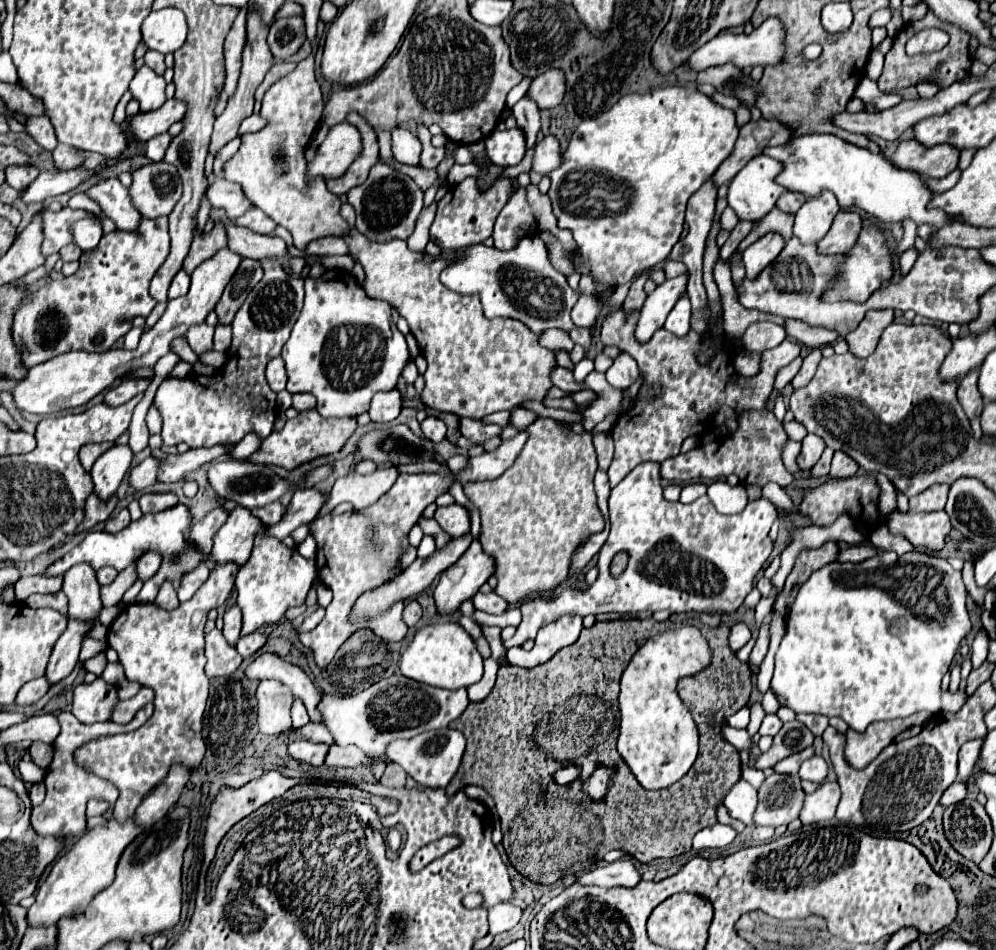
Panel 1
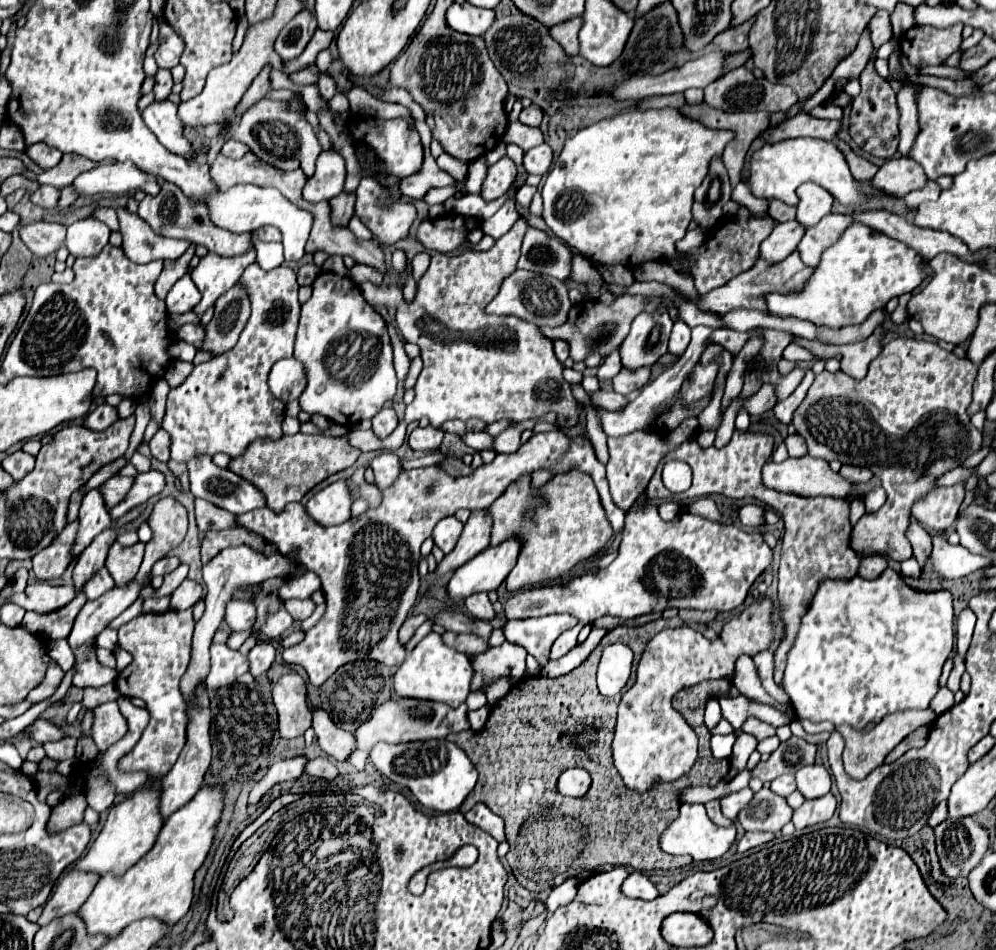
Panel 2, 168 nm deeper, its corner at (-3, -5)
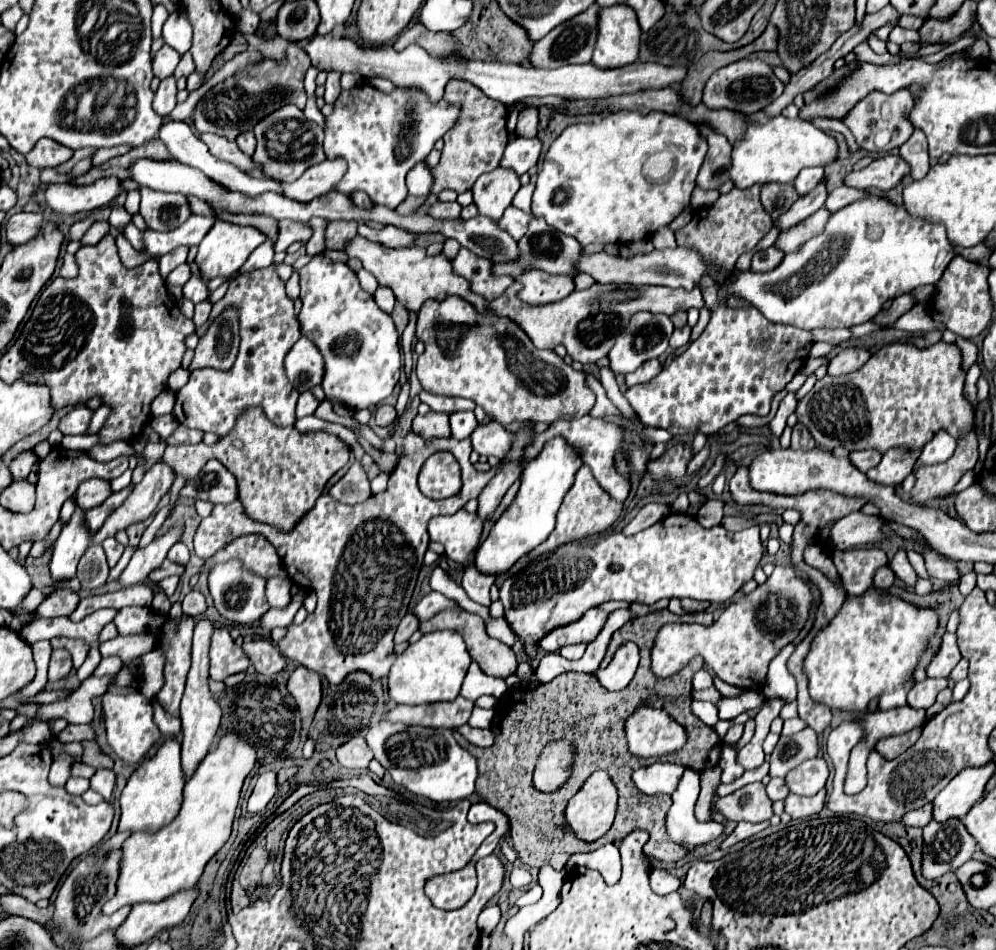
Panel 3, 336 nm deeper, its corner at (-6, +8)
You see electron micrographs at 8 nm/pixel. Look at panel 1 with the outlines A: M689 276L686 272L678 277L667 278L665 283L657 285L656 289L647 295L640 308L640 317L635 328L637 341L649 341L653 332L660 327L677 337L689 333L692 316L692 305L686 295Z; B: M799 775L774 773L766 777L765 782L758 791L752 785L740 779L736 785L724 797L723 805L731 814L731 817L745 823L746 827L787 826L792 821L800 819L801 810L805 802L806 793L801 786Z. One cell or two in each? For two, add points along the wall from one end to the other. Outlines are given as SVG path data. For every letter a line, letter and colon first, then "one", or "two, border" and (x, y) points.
A: two, border (685, 294), (668, 312), (663, 324), (664, 326)
B: two, border (758, 791), (756, 809), (753, 813), (753, 821), (756, 825)

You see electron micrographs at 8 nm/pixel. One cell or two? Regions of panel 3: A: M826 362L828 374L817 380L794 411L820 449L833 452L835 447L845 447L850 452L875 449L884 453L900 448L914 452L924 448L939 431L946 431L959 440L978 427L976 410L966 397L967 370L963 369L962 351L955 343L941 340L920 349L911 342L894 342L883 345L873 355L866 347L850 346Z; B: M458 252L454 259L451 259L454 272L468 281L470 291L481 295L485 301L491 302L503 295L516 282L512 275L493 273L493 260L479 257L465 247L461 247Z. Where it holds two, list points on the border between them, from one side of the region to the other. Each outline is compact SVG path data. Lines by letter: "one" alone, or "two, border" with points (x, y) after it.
A: two, border (871, 355), (860, 367), (851, 372), (837, 375), (827, 374)
B: one

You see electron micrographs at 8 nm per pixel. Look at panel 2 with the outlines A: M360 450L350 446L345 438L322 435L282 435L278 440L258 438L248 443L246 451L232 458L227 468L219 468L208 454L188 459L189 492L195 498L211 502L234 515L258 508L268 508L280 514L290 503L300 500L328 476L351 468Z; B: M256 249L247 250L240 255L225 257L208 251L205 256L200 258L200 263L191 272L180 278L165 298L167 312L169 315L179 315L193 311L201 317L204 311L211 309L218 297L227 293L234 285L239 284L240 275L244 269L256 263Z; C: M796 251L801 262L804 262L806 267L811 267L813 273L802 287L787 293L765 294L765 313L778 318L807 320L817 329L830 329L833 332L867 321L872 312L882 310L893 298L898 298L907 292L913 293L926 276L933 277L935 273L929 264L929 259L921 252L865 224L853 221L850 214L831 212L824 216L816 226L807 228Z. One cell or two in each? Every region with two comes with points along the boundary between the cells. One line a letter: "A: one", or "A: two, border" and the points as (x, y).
A: two, border (227, 469), (249, 481), (263, 496), (265, 506)
B: two, border (191, 275), (190, 277), (200, 295), (199, 301), (193, 310)
C: two, border (853, 221), (819, 256), (814, 268)

